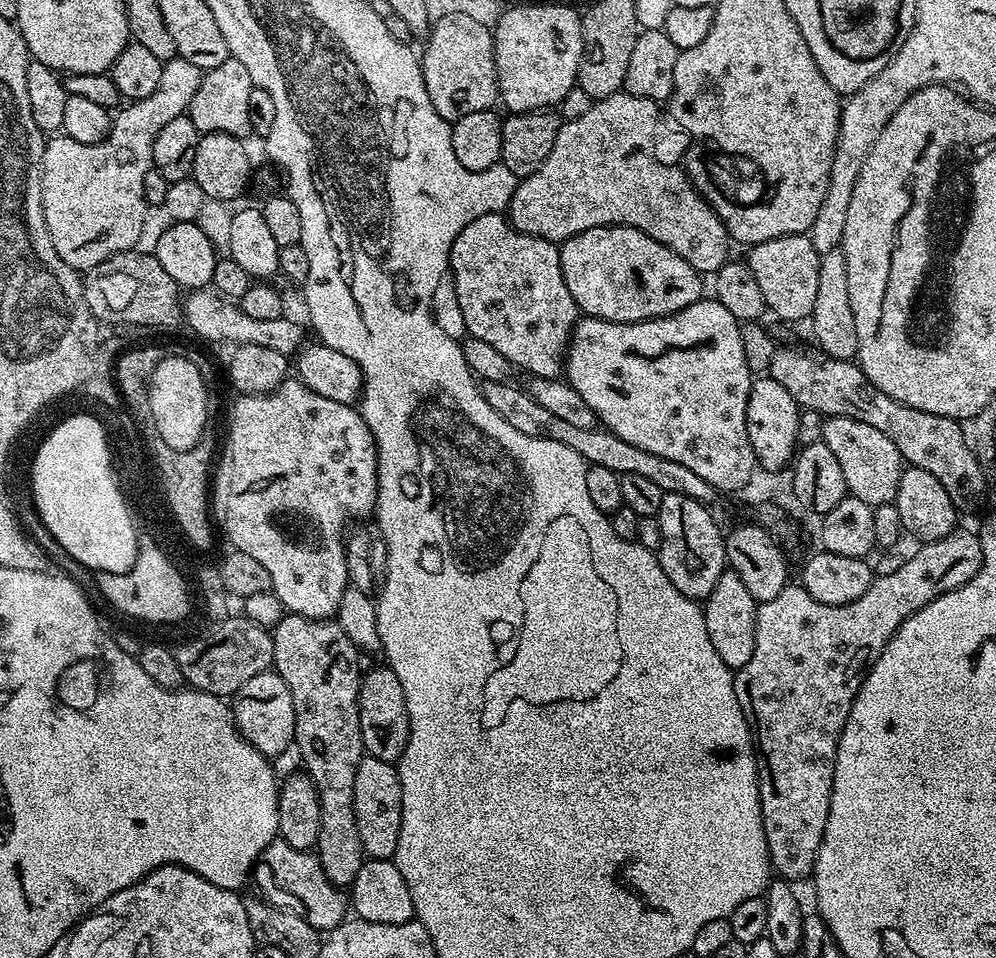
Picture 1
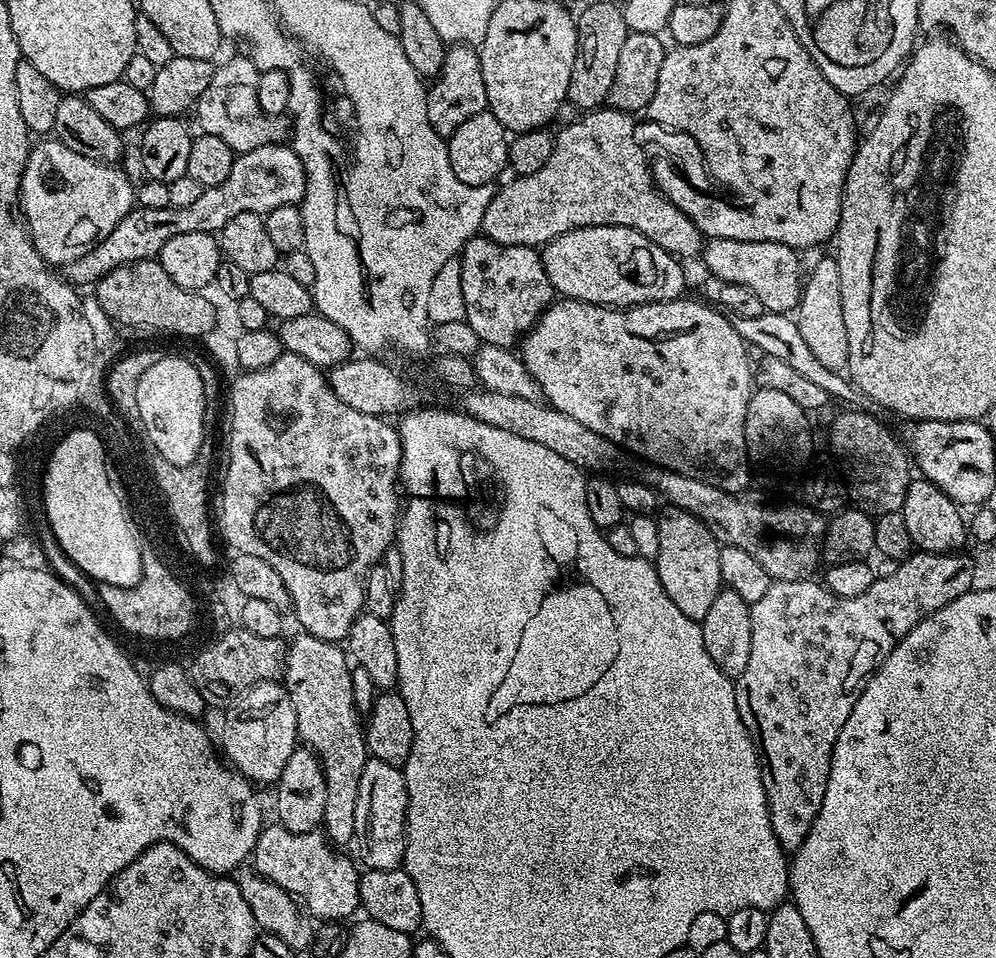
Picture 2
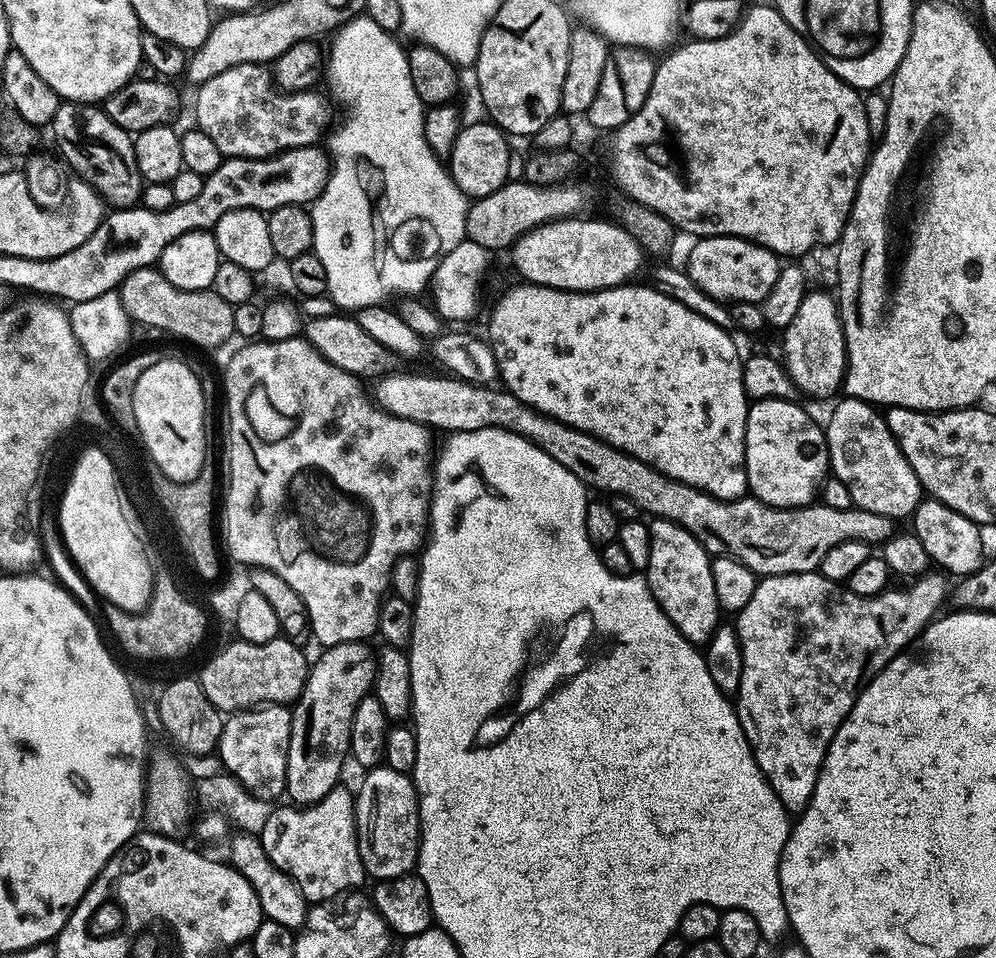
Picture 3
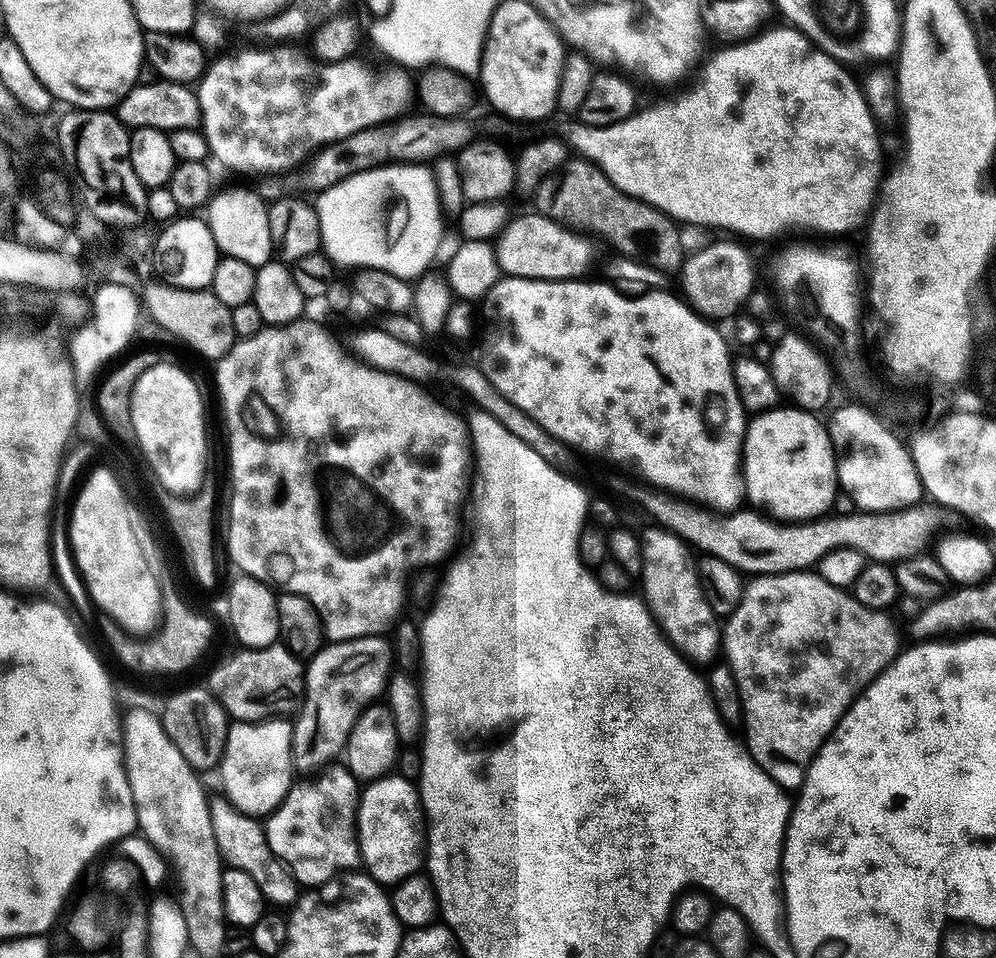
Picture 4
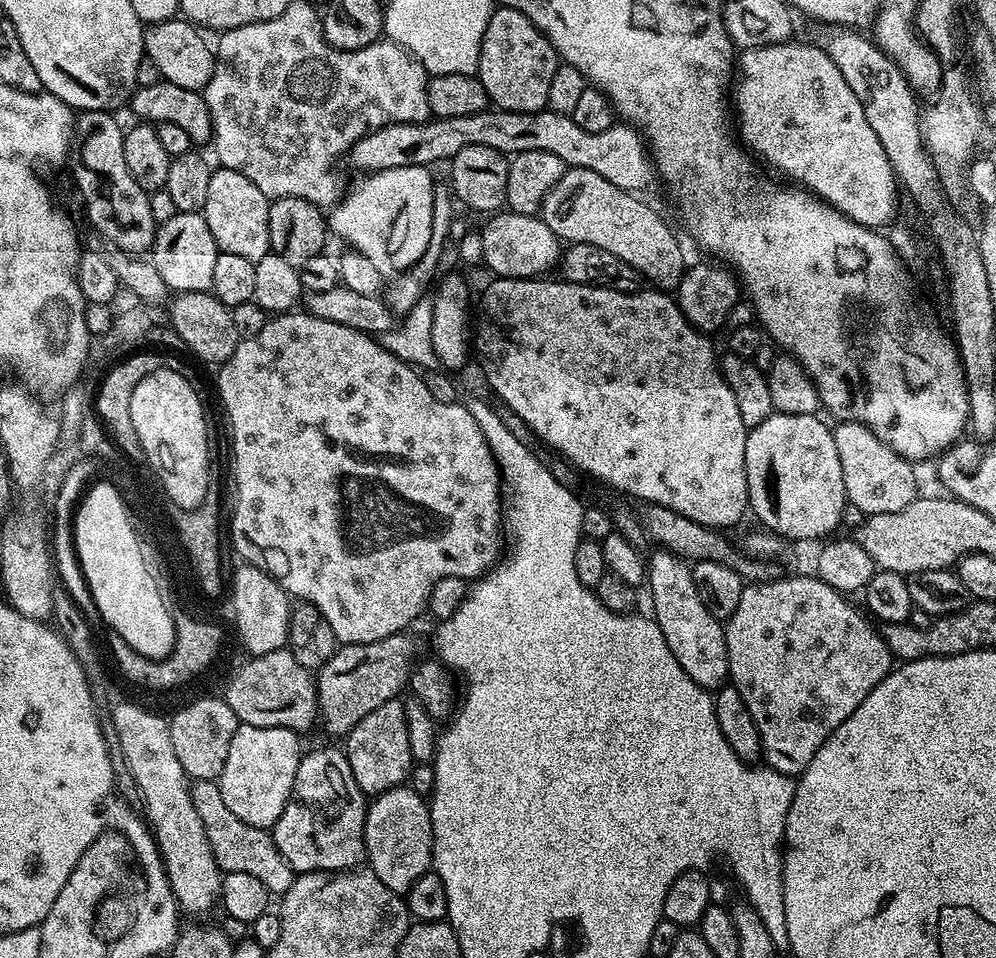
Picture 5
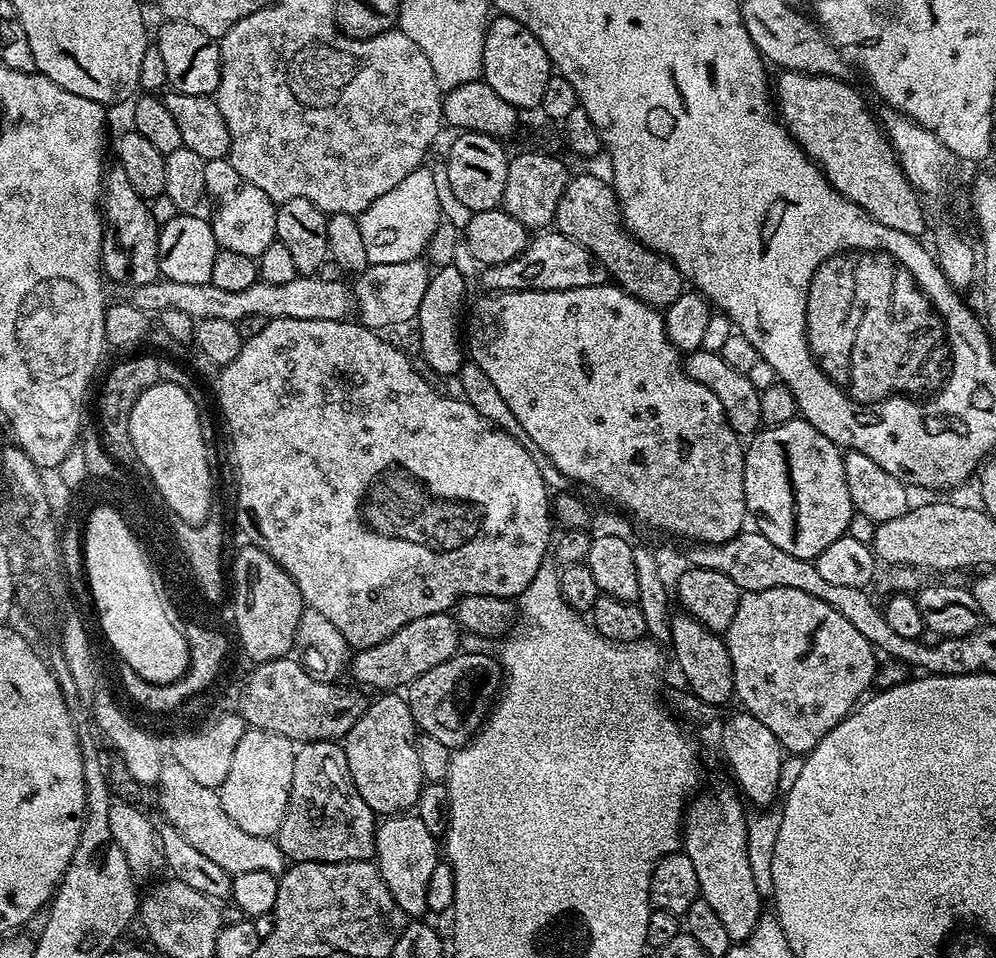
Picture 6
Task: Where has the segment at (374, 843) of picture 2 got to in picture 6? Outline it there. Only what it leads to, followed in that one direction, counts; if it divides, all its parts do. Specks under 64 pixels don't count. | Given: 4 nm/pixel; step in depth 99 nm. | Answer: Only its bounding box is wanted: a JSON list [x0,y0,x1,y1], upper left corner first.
[375,813,440,918]

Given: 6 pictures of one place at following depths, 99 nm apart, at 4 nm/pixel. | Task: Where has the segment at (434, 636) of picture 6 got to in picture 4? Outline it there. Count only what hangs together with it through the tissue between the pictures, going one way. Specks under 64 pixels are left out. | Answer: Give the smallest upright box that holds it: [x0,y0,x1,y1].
[292,635,393,773]

